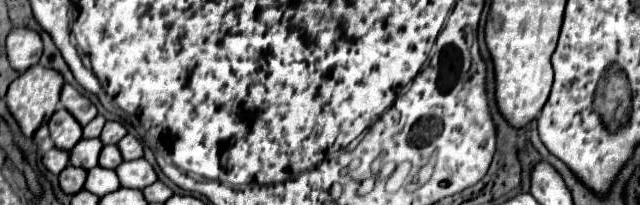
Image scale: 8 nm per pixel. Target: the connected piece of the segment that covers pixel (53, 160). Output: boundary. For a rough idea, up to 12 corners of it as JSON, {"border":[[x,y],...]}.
{"border":[[51,148],[43,156],[49,172],[59,174],[69,164],[69,152]]}

